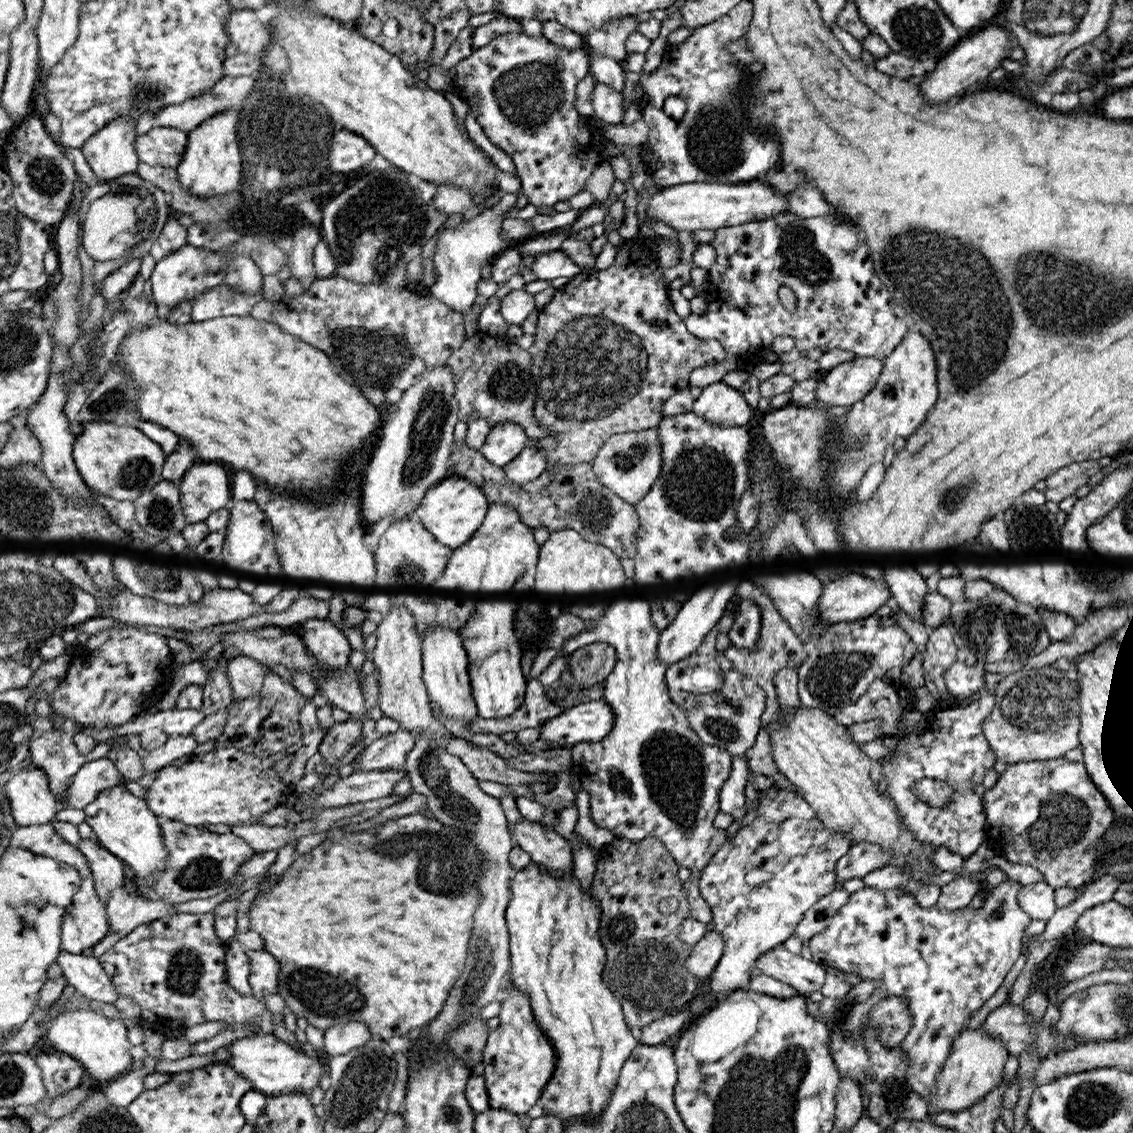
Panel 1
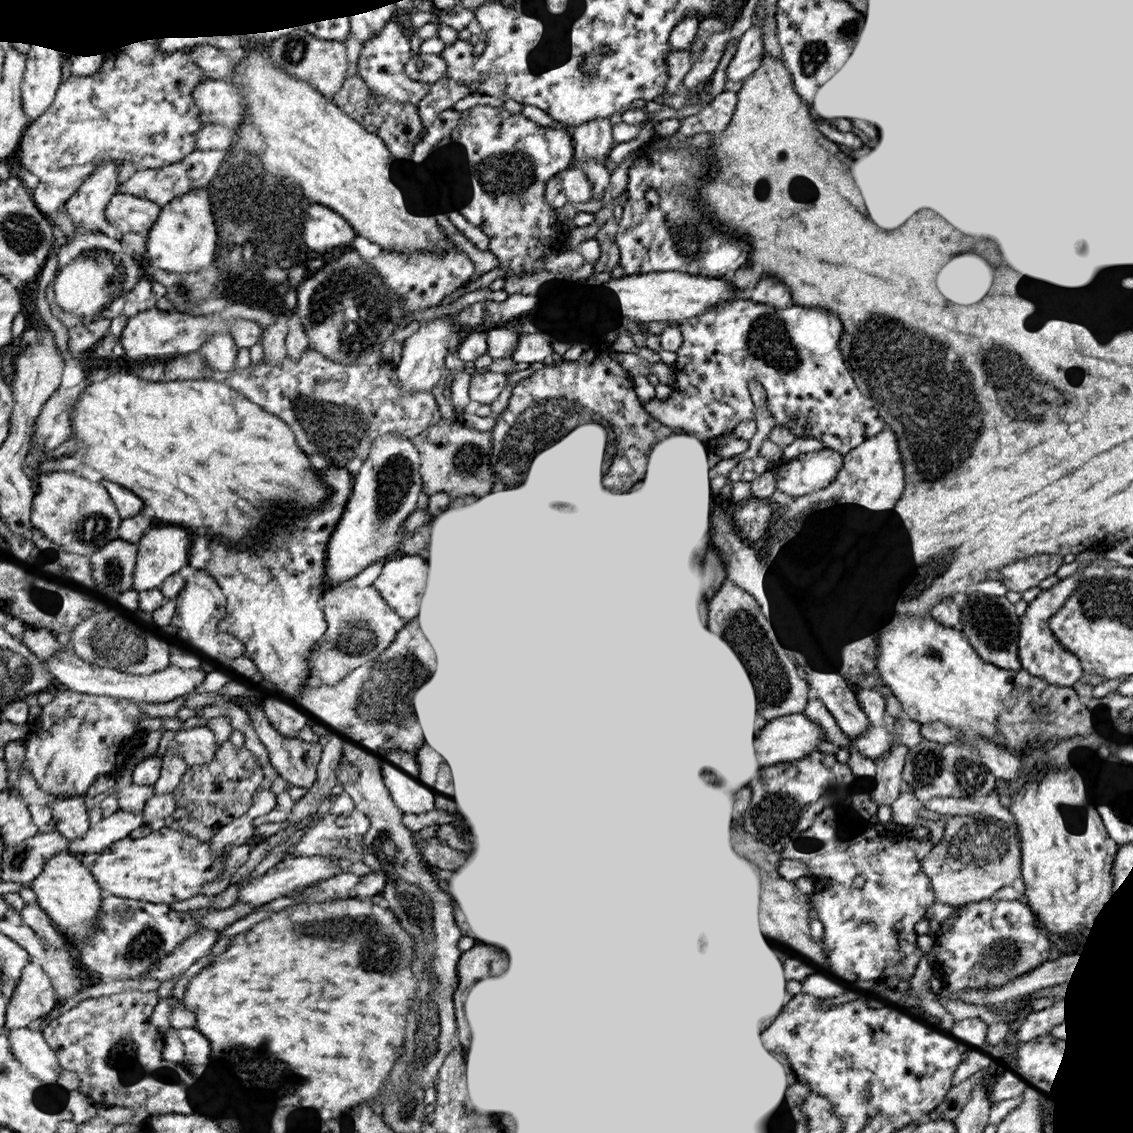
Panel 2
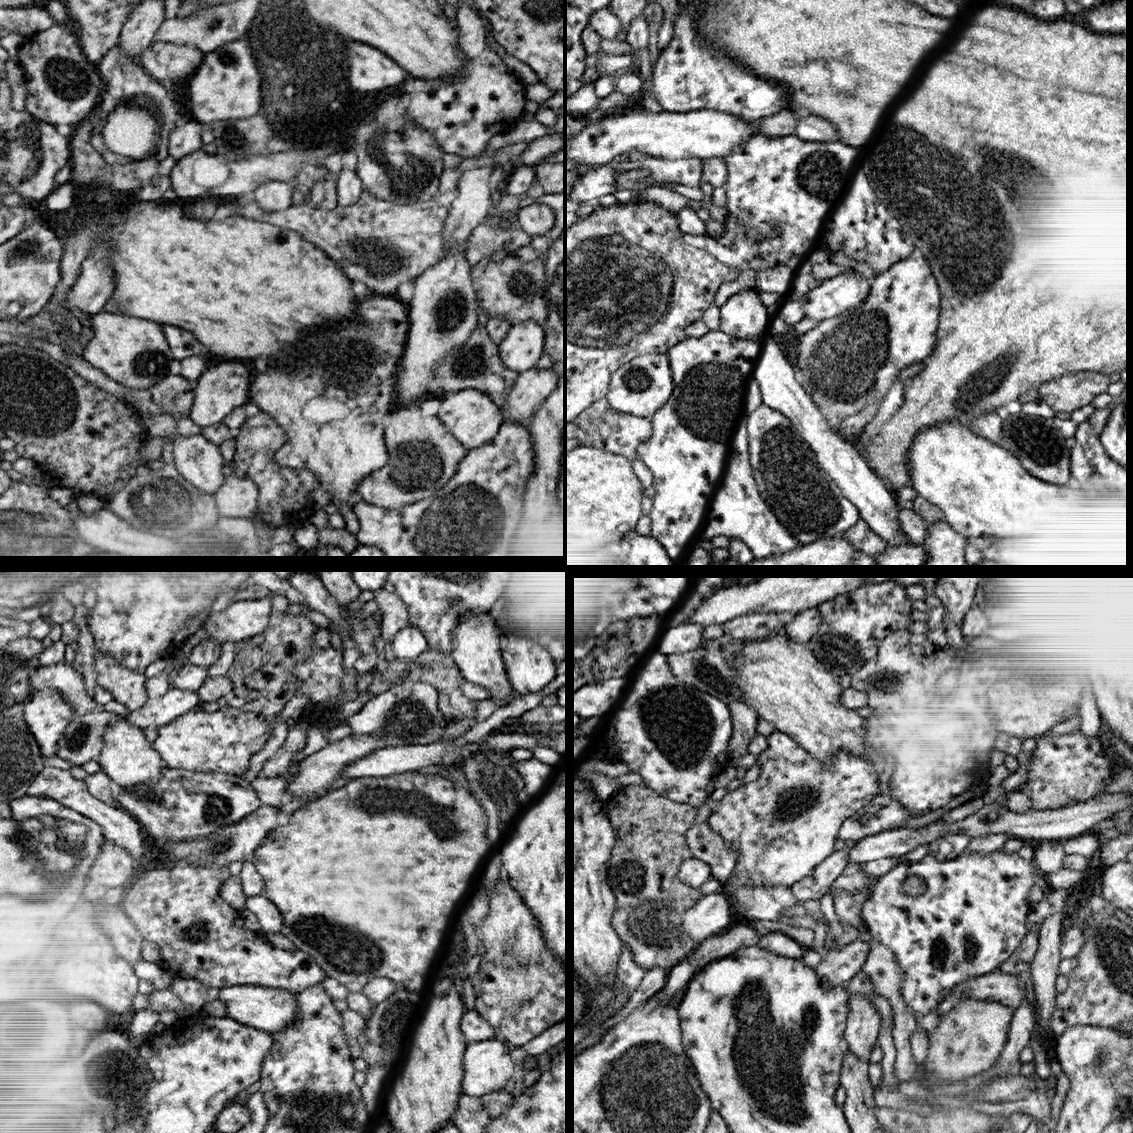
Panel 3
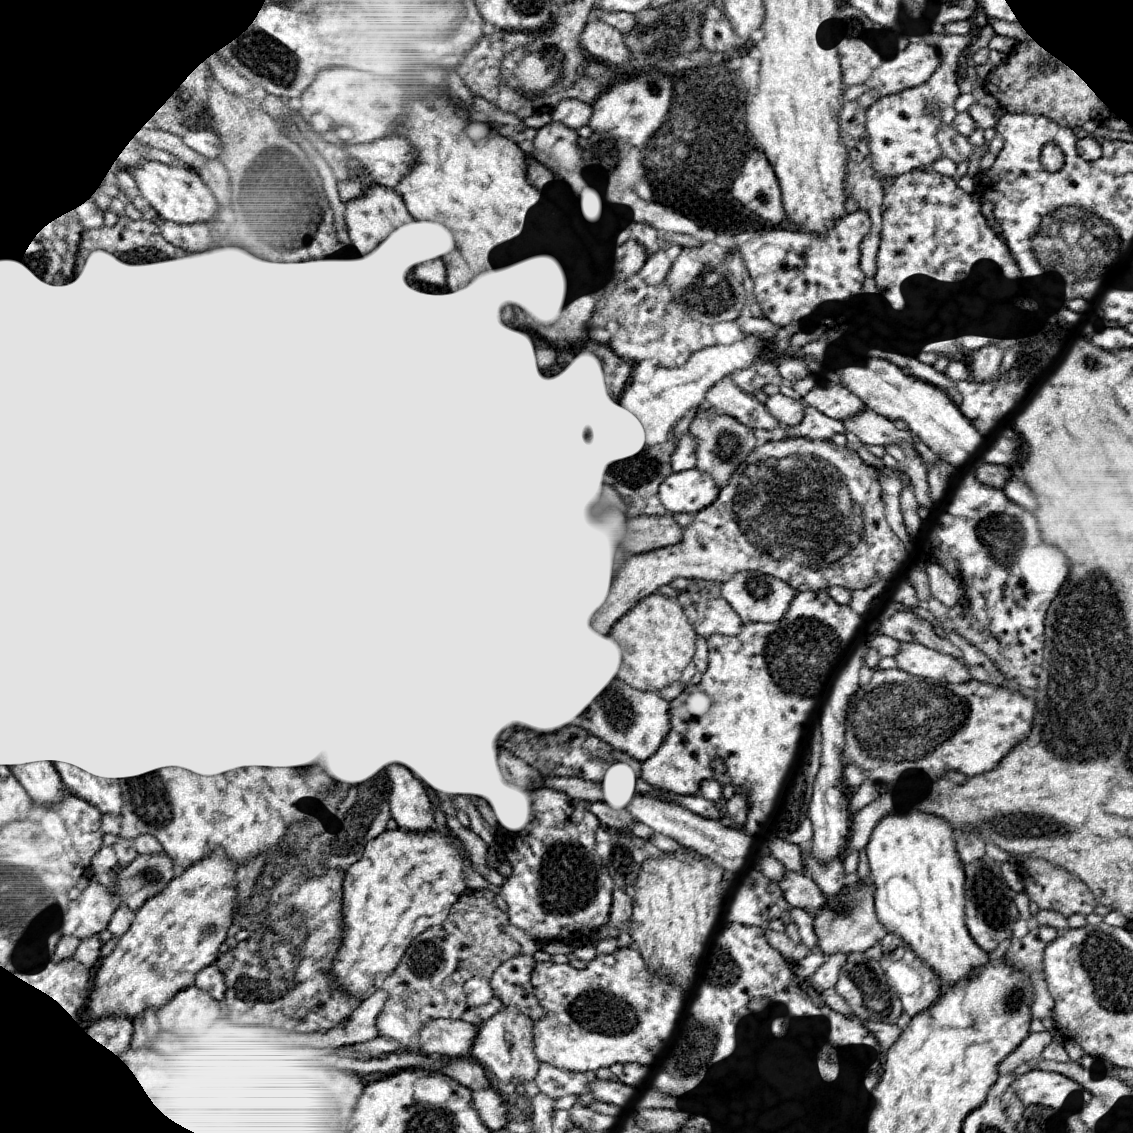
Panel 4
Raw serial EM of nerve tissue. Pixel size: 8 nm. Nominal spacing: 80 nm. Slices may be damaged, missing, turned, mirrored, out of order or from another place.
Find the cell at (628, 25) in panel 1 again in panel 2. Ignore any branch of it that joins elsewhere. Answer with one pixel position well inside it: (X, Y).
(593, 141)

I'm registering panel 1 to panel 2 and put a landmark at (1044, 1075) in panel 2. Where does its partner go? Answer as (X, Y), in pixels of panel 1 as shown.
(1113, 940)

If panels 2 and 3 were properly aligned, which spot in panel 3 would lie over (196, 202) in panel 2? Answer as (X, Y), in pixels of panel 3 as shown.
(237, 46)

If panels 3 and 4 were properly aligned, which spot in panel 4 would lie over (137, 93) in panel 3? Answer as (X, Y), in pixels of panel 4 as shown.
(561, 47)

